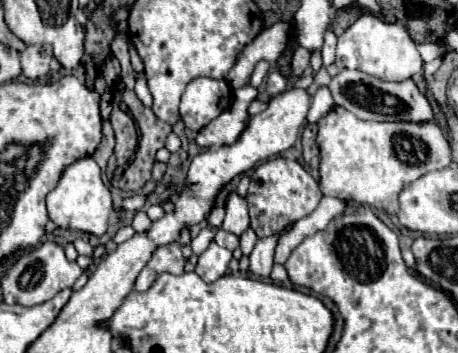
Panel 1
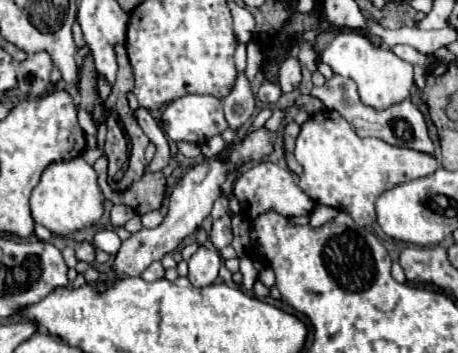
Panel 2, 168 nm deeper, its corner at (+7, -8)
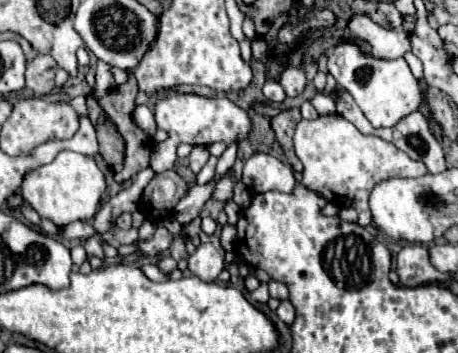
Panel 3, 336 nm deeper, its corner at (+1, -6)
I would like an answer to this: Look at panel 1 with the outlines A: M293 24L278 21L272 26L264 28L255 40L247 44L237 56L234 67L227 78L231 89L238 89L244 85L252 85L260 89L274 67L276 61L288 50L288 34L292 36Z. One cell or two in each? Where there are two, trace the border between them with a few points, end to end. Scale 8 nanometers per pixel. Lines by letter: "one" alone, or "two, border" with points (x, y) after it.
A: two, border (272, 67), (266, 60), (261, 60), (250, 74), (249, 84)

